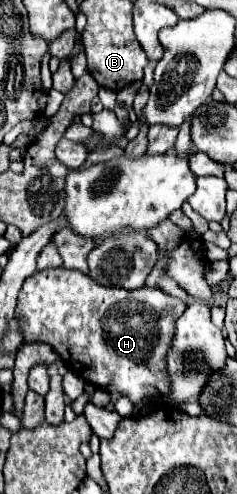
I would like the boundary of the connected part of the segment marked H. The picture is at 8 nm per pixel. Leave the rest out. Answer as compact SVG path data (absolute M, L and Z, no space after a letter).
M64 267L36 271L22 285L16 305L16 317L22 325L26 343L48 343L64 361L64 365L80 379L96 389L108 393L120 393L132 403L142 399L168 397L172 391L172 379L166 369L166 357L172 347L176 319L184 313L186 305L160 289L134 289L126 291L120 287L96 285L86 273L68 271Z

